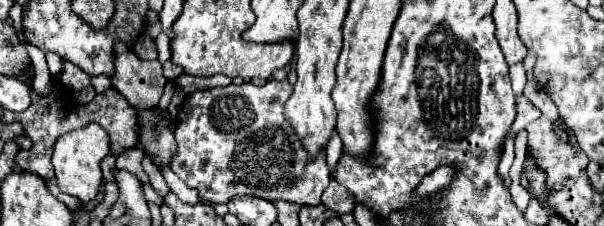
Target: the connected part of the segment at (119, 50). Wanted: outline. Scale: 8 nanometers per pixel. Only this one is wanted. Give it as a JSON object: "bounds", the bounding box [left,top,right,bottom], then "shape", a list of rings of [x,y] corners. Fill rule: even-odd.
{"bounds":[112,42,166,110],"shape":[[[118,42],[116,46],[116,74],[112,76],[112,86],[136,108],[136,110],[152,110],[158,106],[162,94],[164,94],[164,86],[166,86],[166,78],[163,76],[162,64],[158,60],[146,62],[140,60],[134,52],[128,52],[126,46],[122,46]]]}

